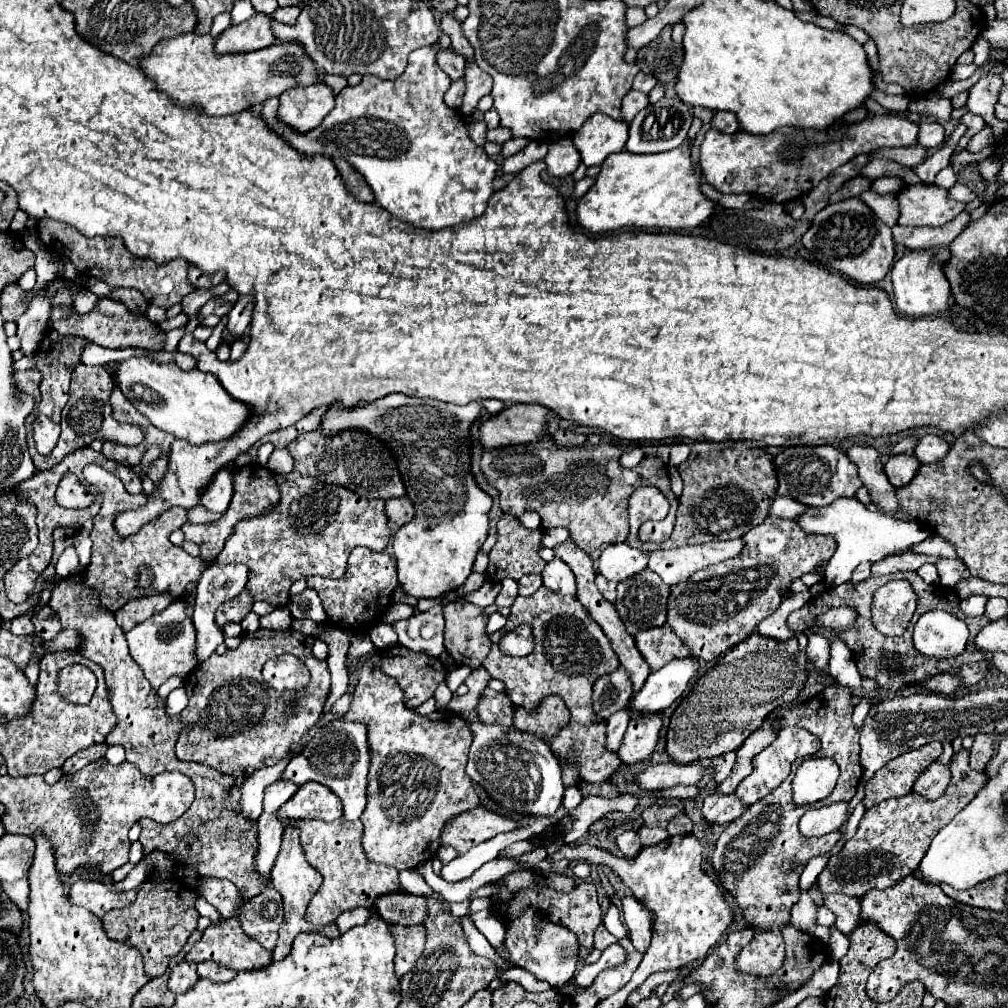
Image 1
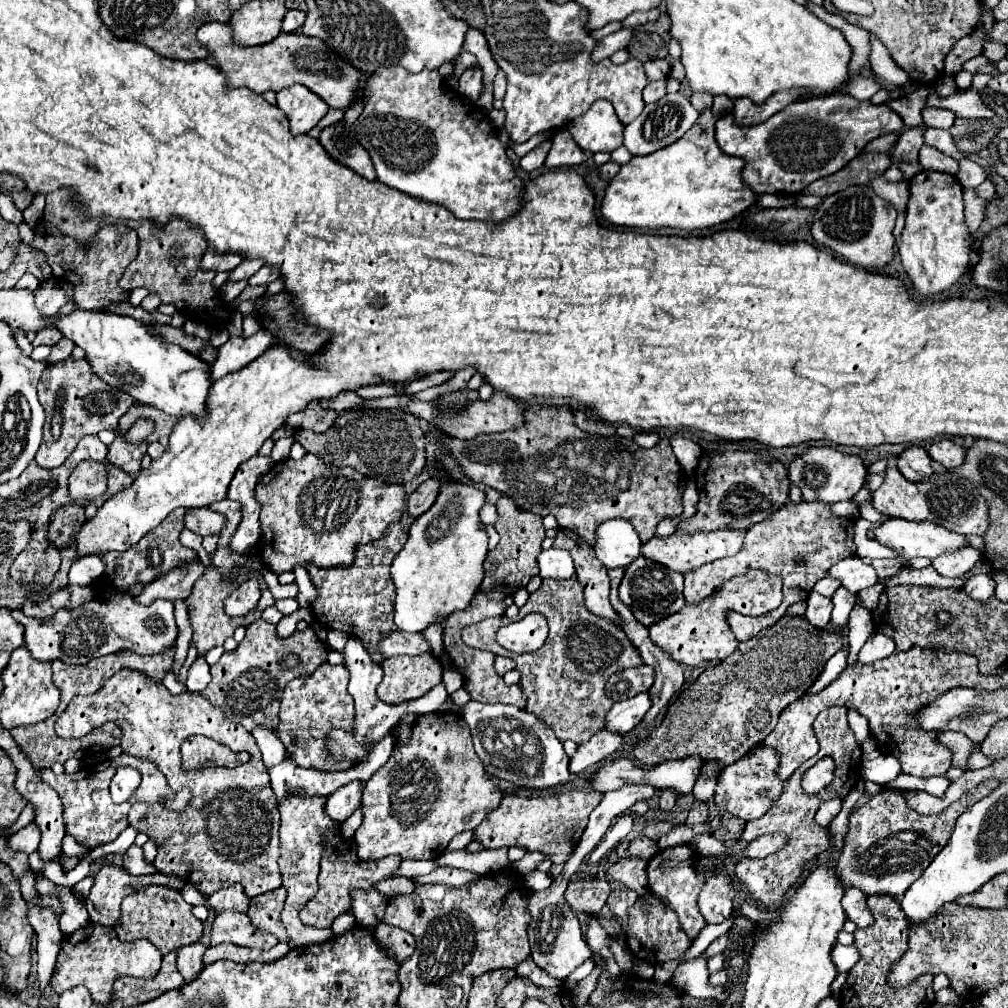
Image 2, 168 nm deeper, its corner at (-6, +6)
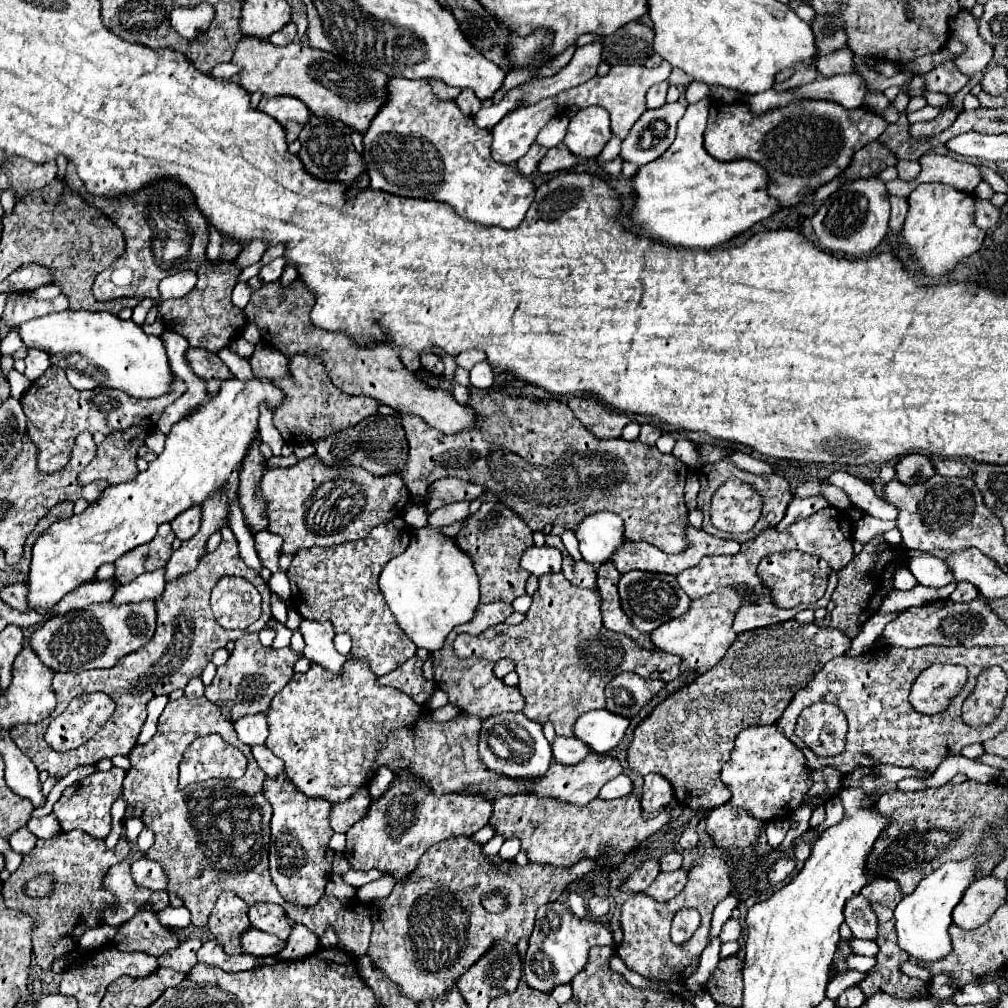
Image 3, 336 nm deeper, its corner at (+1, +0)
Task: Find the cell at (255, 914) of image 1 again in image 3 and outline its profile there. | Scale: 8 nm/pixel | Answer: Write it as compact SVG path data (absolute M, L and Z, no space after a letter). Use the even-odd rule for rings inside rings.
M254 904L250 906L250 922L262 932L270 932L282 940L288 940L292 924L278 904Z

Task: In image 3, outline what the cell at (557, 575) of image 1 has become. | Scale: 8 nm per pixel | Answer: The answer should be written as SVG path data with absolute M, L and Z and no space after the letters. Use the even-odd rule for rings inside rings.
M530 546L524 550L520 558L520 566L534 576L560 572L562 554L552 546Z

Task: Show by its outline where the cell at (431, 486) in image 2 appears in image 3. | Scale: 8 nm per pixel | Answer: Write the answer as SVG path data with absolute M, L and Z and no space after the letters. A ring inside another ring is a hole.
M442 478L442 480L434 482L434 486L430 486L430 494L426 498L428 512L432 512L444 504L450 504L450 502L474 500L482 494L486 494L486 488L480 484L464 482L458 478Z

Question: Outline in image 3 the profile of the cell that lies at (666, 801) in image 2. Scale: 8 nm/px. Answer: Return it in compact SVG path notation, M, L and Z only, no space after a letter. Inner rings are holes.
M660 774L644 776L644 792L642 792L642 800L640 800L640 806L644 812L656 814L672 798L674 798L674 792L672 792L670 782L666 782L666 778L662 778Z

